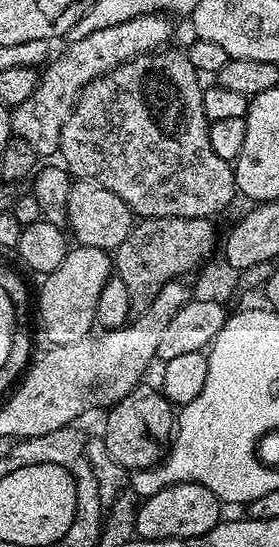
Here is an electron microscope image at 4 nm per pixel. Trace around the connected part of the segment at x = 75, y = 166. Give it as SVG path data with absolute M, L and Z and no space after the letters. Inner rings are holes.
M167 46L162 50L147 52L144 56L133 58L121 66L117 66L112 72L106 72L101 78L97 78L89 86L85 86L75 101L73 110L61 130L61 142L59 143L58 155L61 163L72 177L80 180L92 180L105 190L113 190L125 206L129 206L136 217L146 218L215 218L218 212L223 212L231 204L231 199L236 199L237 189L235 186L235 170L228 161L217 158L213 146L209 146L209 121L205 118L205 106L201 106L204 85L199 84L200 73L196 72L193 62L189 62L186 51L175 49L175 46Z

